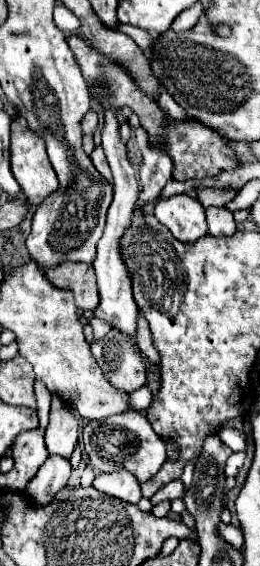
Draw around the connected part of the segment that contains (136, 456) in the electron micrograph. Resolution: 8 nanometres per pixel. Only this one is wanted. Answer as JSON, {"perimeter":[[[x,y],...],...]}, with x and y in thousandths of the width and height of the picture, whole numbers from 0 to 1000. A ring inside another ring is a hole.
{"perimeter":[[[512,723],[458,733],[404,737],[396,744],[342,744],[319,754],[312,783],[350,825],[373,836],[419,836],[473,825],[496,836],[512,836],[535,853],[558,853],[573,843],[588,843],[642,811],[635,783],[604,776],[581,747],[558,740],[558,730]]]}

